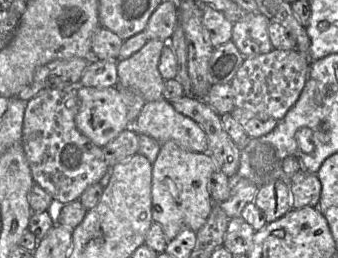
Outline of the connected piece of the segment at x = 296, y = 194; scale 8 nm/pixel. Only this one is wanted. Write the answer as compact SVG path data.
M301 169L288 181L292 197L292 208L318 206L321 195L321 182L315 173Z

